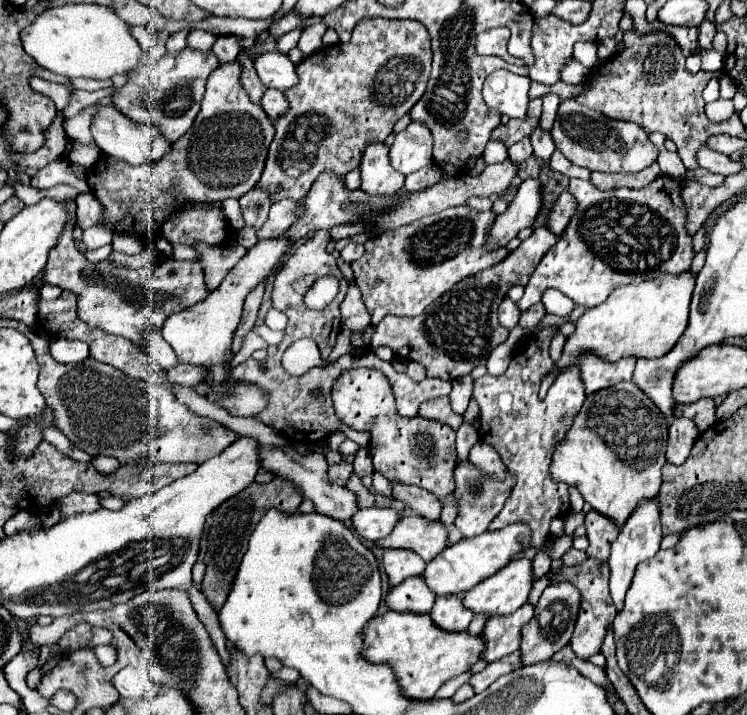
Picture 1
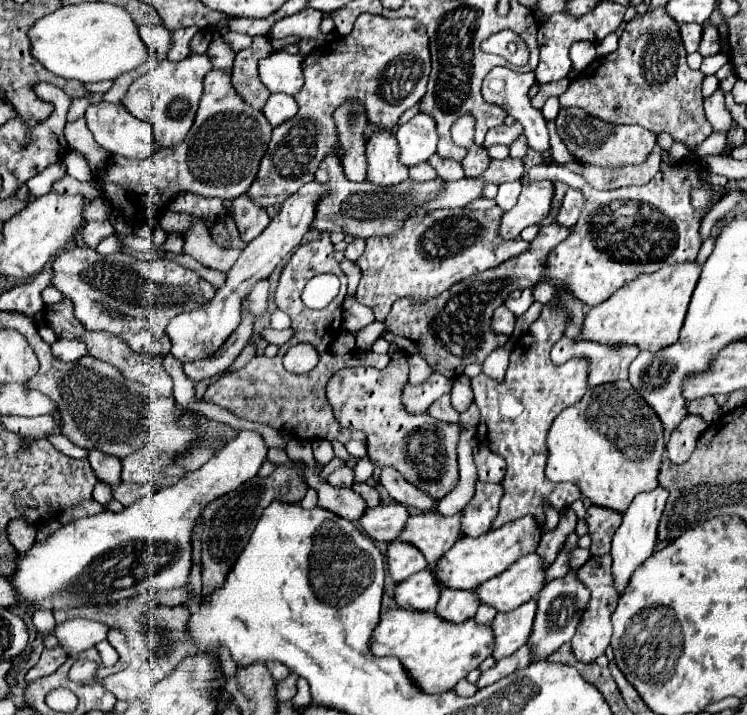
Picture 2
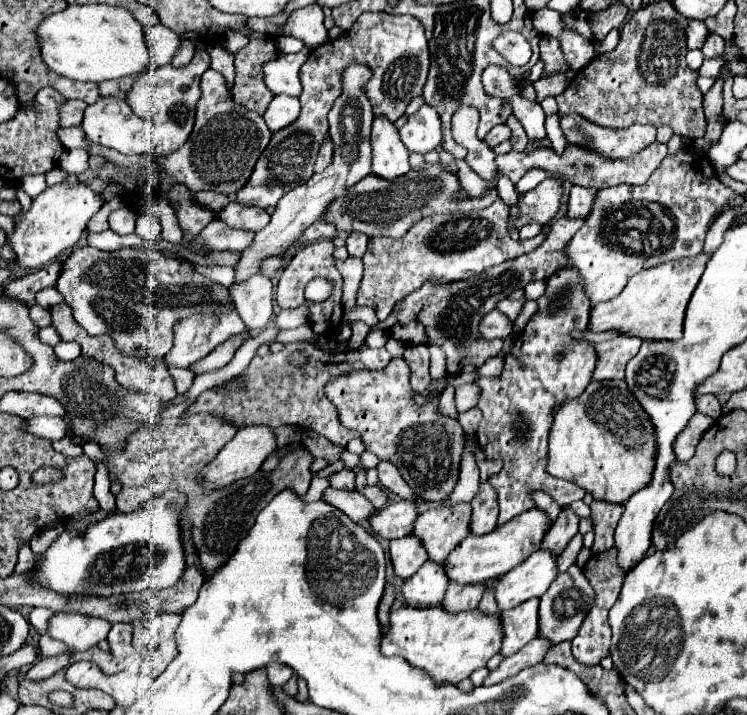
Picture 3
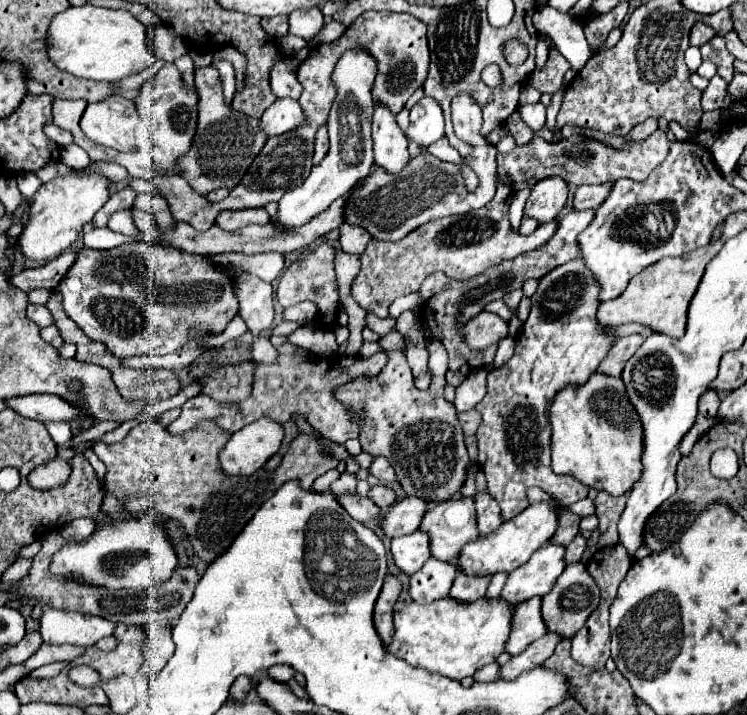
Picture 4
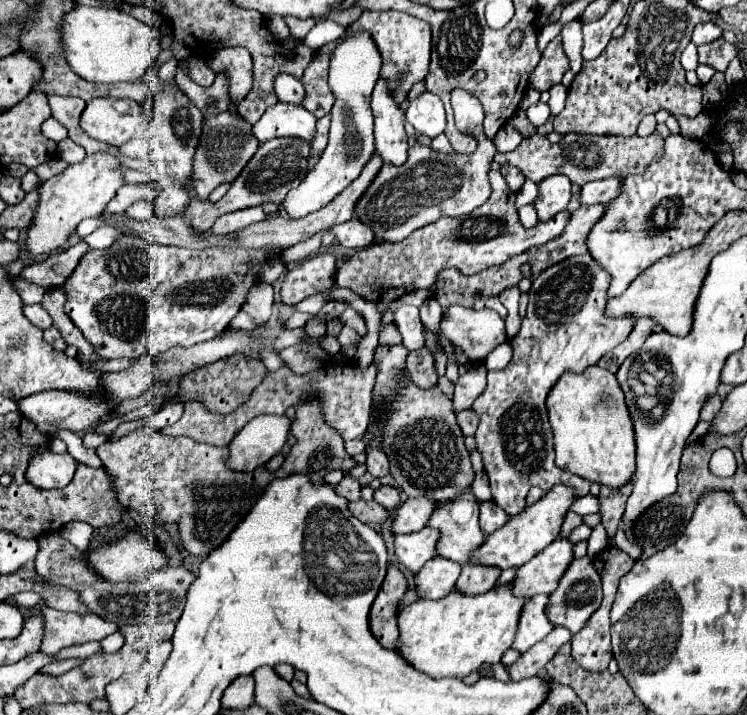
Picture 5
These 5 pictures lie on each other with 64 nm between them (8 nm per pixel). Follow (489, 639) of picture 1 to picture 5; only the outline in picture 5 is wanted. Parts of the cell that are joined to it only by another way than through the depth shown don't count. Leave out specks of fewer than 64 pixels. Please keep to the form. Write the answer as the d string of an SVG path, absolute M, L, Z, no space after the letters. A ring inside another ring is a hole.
M538 594L526 600L522 614L520 614L520 626L518 626L518 634L516 634L512 648L516 648L518 652L526 652L536 642L544 640L544 636L548 636L556 628L544 612L546 604L548 604L546 594Z

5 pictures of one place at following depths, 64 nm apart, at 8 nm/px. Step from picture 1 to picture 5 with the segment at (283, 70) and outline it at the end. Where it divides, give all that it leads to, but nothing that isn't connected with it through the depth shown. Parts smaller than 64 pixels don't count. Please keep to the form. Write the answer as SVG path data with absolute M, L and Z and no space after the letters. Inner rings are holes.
M278 74L274 80L274 90L276 90L276 96L280 98L280 102L284 102L284 104L298 106L304 102L304 96L306 96L302 82L290 74Z

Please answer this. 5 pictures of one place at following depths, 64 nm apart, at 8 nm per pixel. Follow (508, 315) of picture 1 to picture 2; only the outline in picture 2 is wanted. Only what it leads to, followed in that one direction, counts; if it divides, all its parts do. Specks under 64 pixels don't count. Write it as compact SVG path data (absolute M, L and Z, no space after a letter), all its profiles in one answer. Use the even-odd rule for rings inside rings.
M500 306L500 308L496 308L496 312L492 316L492 332L510 336L514 330L514 322L516 322L516 316L512 312L508 312L506 306Z

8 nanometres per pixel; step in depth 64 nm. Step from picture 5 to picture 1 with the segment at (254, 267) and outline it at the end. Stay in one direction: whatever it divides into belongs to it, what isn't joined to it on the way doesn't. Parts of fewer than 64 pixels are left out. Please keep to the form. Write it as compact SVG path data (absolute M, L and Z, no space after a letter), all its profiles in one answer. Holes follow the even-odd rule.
M72 224L66 226L58 246L50 252L44 282L74 292L78 298L78 316L90 328L102 328L104 332L124 336L138 348L144 348L144 332L148 328L158 332L168 316L194 306L210 294L198 262L162 260L142 268L126 268L106 258L94 264L74 246L72 228Z

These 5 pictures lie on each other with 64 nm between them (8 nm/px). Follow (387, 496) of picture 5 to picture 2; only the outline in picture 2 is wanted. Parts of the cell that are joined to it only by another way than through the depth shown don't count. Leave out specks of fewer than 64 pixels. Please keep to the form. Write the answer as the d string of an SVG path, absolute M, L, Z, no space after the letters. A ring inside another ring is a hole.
M354 482L352 490L358 492L358 494L366 500L368 508L376 508L376 506L380 504L380 494L378 494L376 488L372 488L372 486L368 486L368 484L356 484L356 482Z

